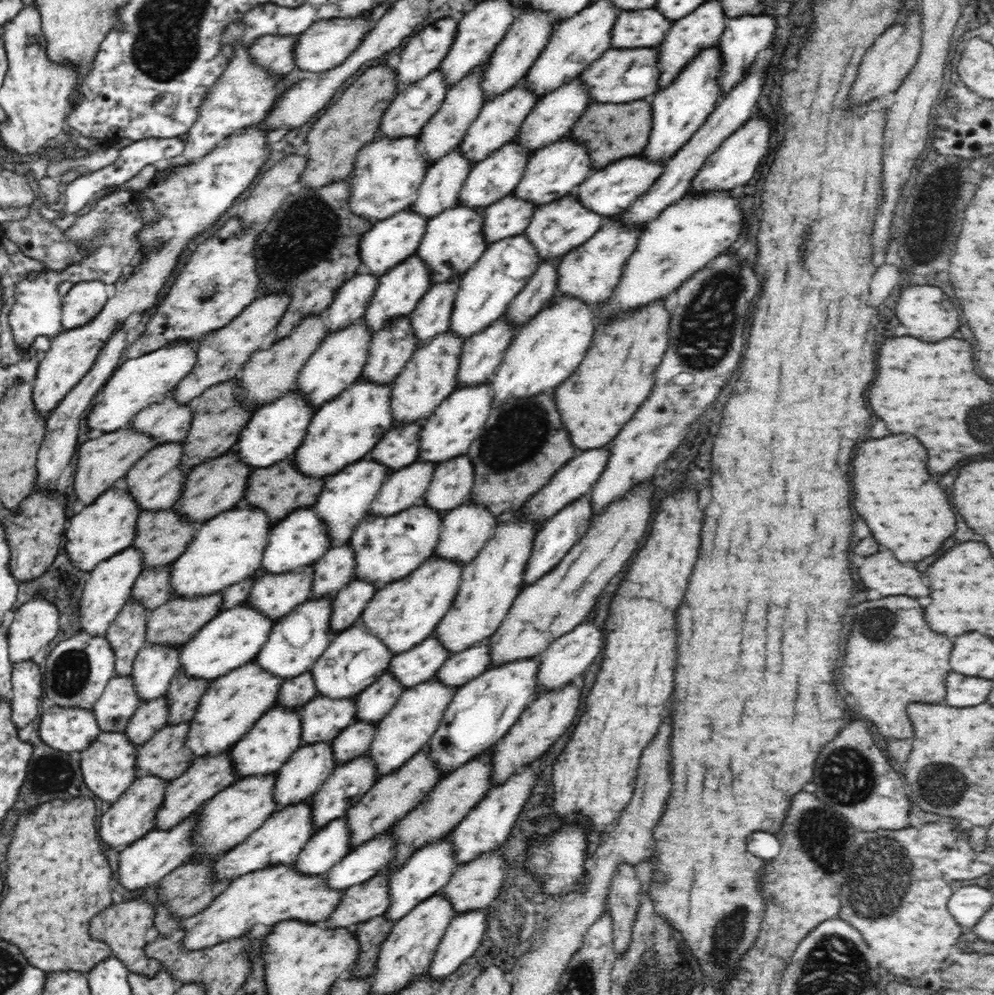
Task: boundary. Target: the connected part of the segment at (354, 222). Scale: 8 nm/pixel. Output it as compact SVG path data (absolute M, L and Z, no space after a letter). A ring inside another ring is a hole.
M348 179L320 188L298 187L288 195L268 223L261 227L254 246L257 273L260 277L260 295L285 292L290 297L289 305L268 340L268 343L282 340L304 318L320 313L334 300L338 289L361 271L359 243L362 236L372 229L373 222L354 214L349 207L351 190Z

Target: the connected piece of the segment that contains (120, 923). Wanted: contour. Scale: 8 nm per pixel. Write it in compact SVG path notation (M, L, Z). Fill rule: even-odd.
M140 897L122 901L117 905L108 906L102 914L98 914L92 924L90 924L90 936L94 940L105 942L111 950L111 956L121 960L127 970L144 976L156 976L158 972L163 970L163 966L153 958L148 958L144 954L147 945L144 938L148 928L153 926L155 916L154 905Z

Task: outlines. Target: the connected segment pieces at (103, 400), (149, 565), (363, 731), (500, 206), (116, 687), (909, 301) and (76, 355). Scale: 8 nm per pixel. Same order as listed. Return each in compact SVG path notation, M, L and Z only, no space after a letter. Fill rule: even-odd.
M176 340L168 348L160 348L150 354L124 361L101 388L97 404L93 403L93 408L86 418L89 430L106 433L127 428L141 410L150 404L162 402L196 366L197 344L198 340Z
M142 510L136 523L136 534L132 546L137 548L143 558L143 569L152 569L154 566L171 564L181 554L184 554L189 542L197 533L198 526L181 518L181 514L173 510Z
M354 721L340 731L340 734L331 742L334 760L342 765L358 756L364 755L373 741L377 724Z
M513 193L482 210L487 245L522 235L530 225L536 206Z
M131 674L115 675L95 702L92 713L101 732L123 732L140 704Z
M910 286L896 302L896 316L914 338L942 340L958 328L958 312L936 286Z
M264 124L248 127L242 135L228 136L231 141L227 146L223 146L221 150L214 148L201 162L164 168L164 176L154 177L141 191L143 196L156 205L158 218L145 224L137 233L140 241L138 254L141 256L138 264L130 267L128 274L124 274L118 282L114 282L115 295L106 300L104 308L94 320L74 330L63 330L50 340L50 348L41 354L38 372L32 381L33 405L38 414L48 417L51 410L60 404L60 400L88 374L104 343L114 330L124 325L132 312L154 310L158 304L158 292L168 282L168 276L172 274L171 270L174 270L178 256L186 248L186 244L196 234L214 225L232 202L256 182L260 168L272 154L270 146L264 143L267 136Z

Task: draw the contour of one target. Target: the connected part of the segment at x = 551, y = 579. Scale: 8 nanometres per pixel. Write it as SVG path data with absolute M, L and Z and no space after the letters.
M652 479L642 481L642 484L634 486L628 494L620 496L612 504L604 508L604 512L596 514L591 519L590 528L586 534L570 548L566 556L558 562L556 568L543 576L534 585L522 588L518 597L513 601L508 615L501 622L496 633L490 637L490 663L491 666L500 666L506 662L522 660L522 658L535 658L546 651L558 638L570 633L578 624L587 620L596 601L602 594L610 580L622 570L624 564L629 564L632 554L640 546L642 538L648 530L648 520L652 518L654 506L652 504Z

